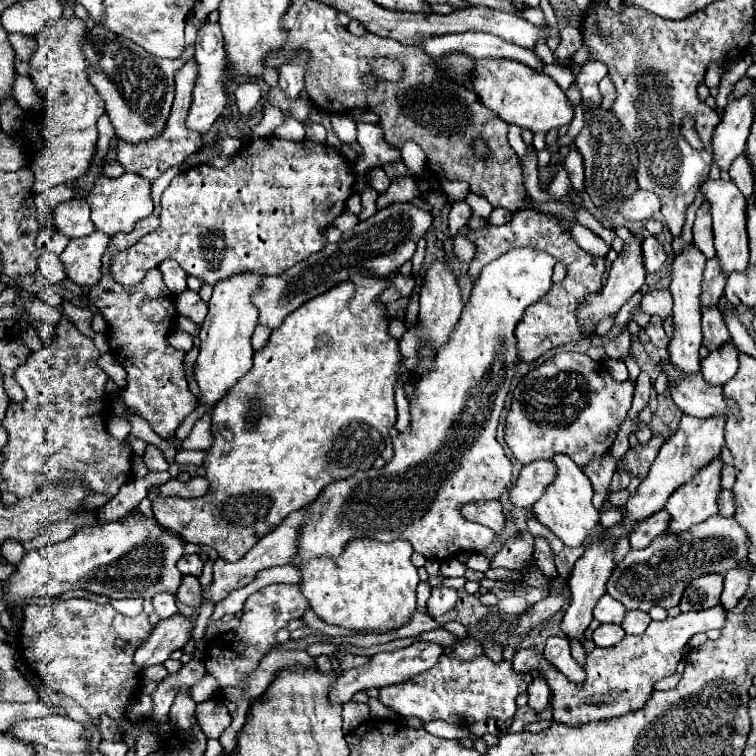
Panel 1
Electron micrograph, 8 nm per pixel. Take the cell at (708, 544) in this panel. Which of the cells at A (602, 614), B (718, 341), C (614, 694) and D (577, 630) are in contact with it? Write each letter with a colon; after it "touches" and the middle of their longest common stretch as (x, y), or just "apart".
A: touches (617, 600)
B: apart
C: touches (658, 605)
D: touches (608, 578)

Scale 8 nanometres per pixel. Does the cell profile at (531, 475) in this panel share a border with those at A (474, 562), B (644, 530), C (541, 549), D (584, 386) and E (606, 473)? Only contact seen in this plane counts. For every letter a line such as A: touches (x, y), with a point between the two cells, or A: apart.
A: apart
B: apart
C: apart
D: touches (537, 460)
E: apart

